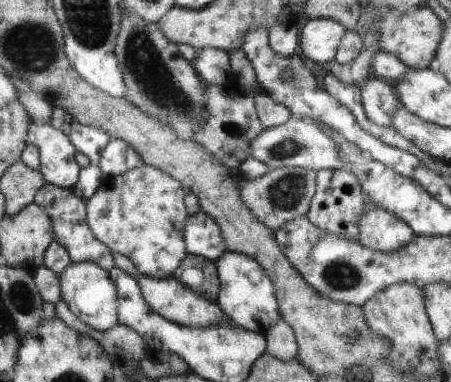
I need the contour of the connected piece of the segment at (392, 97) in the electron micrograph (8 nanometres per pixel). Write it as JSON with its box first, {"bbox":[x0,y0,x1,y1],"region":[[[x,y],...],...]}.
{"bbox":[361,77,401,127],"region":[[[369,77],[361,89],[361,101],[366,116],[378,127],[390,127],[394,111],[401,106],[393,83]]]}

